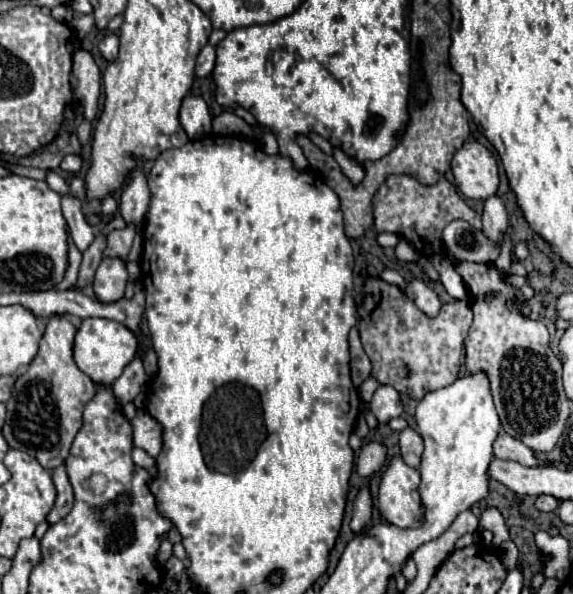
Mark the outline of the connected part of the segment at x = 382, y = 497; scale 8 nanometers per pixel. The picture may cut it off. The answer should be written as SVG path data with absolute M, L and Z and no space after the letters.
M394 456L382 474L378 490L378 510L386 522L398 528L422 526L424 508L418 494L420 474L404 464L400 456Z

